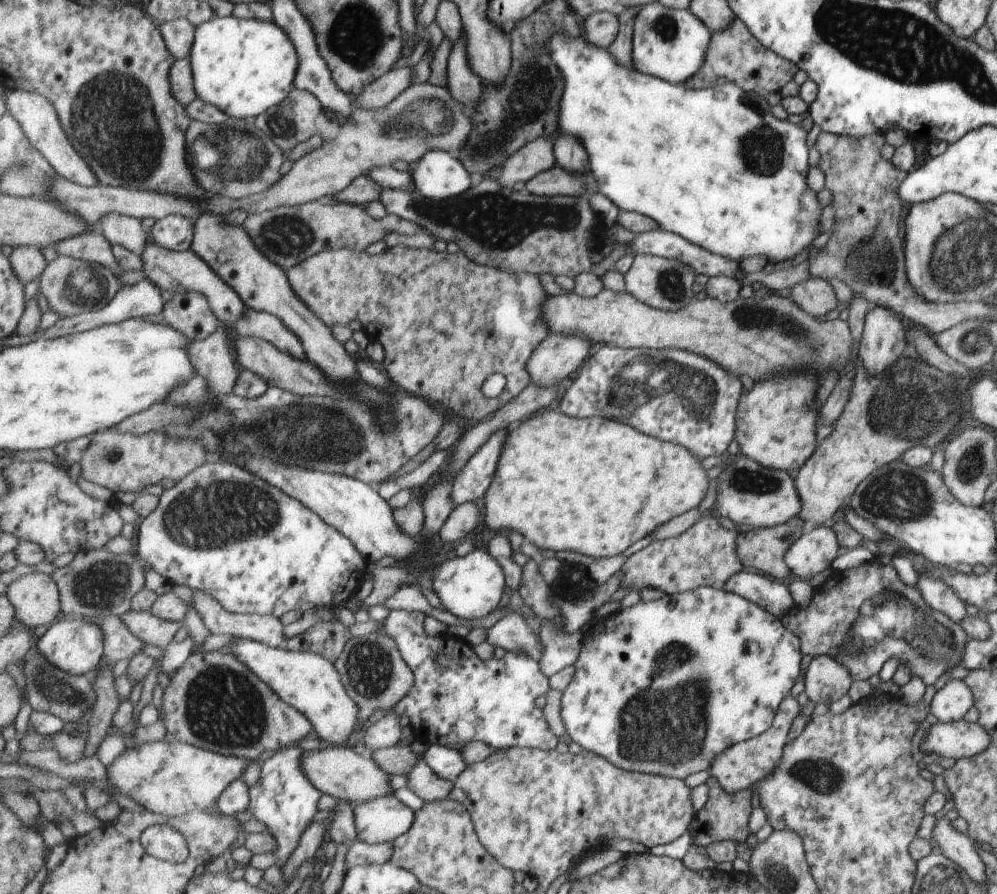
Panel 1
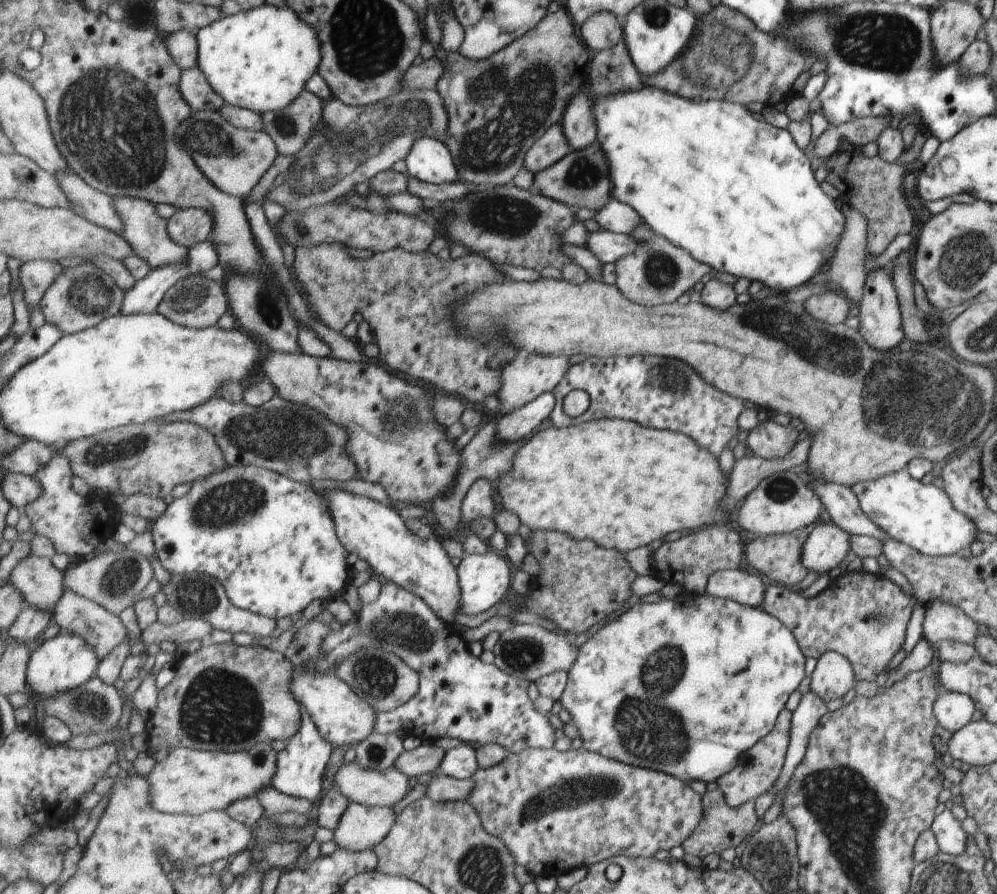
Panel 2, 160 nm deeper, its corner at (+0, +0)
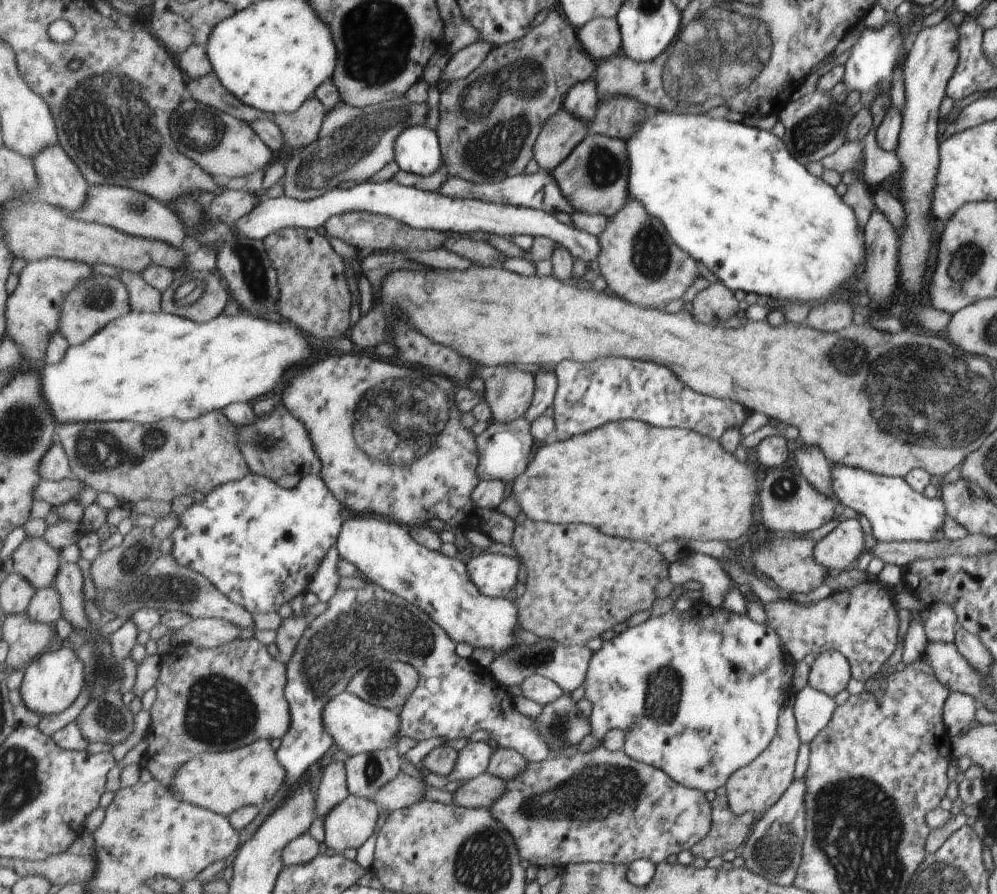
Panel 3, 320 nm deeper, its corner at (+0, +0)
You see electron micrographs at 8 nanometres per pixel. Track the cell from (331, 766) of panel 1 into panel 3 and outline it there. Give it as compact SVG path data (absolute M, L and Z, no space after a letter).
M400 773L386 787L383 787L373 798L381 808L385 808L389 814L397 809L413 807L417 803L425 801L426 785L423 779L412 778L409 774Z

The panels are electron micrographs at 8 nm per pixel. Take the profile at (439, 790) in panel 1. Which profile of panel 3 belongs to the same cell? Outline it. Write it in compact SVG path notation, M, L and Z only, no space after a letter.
M488 770L459 787L453 794L453 802L470 809L491 809L501 797L506 795L507 791L508 782L492 775Z

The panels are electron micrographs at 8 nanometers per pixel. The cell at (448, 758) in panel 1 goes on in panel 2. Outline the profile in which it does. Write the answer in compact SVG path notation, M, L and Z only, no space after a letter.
M463 742L447 751L438 774L456 779L470 779L479 769L477 746Z

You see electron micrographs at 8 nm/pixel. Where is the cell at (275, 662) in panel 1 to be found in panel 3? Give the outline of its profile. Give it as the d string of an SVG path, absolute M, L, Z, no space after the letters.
M348 690L330 700L323 718L327 730L335 737L336 746L349 757L388 749L399 744L402 728L399 710L375 706Z

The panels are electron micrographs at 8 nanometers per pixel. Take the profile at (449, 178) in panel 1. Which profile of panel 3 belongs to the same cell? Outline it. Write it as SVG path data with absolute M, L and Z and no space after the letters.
M425 124L402 130L395 141L394 149L394 160L401 171L427 176L436 173L444 164L438 131Z

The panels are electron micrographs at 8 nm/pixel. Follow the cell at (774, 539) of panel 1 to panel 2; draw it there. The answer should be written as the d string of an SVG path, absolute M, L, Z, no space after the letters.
M795 531L758 536L744 547L744 560L748 568L758 570L783 587L795 586L805 580L805 574L809 572L801 560L807 535L805 531Z

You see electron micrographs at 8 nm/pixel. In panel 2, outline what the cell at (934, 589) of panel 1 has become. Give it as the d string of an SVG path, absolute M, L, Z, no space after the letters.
M934 601L924 611L922 637L933 647L938 640L951 639L973 646L980 627L962 610Z

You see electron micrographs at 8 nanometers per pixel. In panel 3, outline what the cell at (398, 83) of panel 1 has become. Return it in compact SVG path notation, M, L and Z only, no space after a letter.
M479 40L455 54L449 54L449 61L439 81L448 79L456 82L467 78L485 62L488 54L494 48L495 46L492 42Z

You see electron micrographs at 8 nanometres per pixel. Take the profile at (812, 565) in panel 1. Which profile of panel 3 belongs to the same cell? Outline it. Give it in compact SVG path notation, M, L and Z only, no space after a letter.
M855 517L839 521L829 533L814 543L814 560L823 568L844 570L861 554L863 534Z

